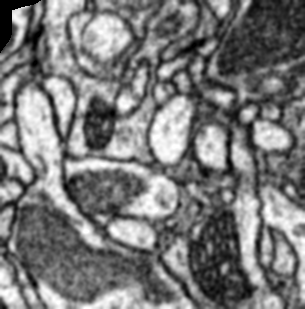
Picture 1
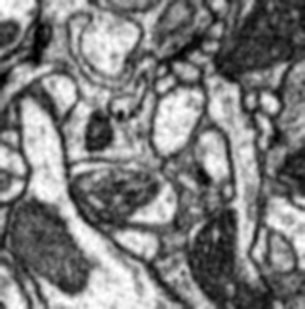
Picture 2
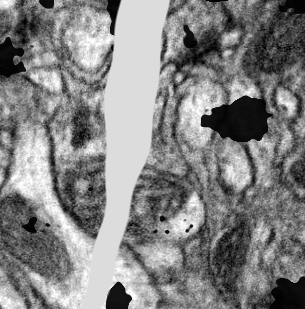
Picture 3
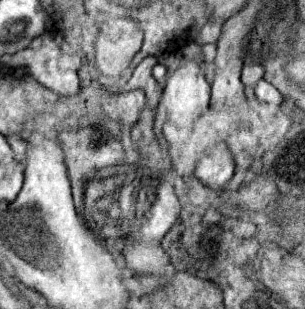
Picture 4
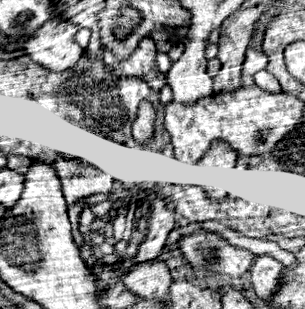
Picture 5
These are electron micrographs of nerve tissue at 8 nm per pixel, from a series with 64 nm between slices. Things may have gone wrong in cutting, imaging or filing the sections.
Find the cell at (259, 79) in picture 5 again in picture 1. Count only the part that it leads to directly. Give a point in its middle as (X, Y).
(269, 110)

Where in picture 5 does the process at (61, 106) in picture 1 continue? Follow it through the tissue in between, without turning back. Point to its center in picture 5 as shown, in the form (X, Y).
(52, 45)

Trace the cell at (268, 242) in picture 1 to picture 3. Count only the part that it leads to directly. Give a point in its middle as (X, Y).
(269, 254)

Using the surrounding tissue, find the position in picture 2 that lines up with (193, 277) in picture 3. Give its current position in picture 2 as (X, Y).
(173, 271)

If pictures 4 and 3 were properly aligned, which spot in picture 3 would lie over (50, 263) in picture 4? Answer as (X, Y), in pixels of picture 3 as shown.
(47, 262)

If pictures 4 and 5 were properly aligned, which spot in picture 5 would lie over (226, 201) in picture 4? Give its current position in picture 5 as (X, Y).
(224, 210)

